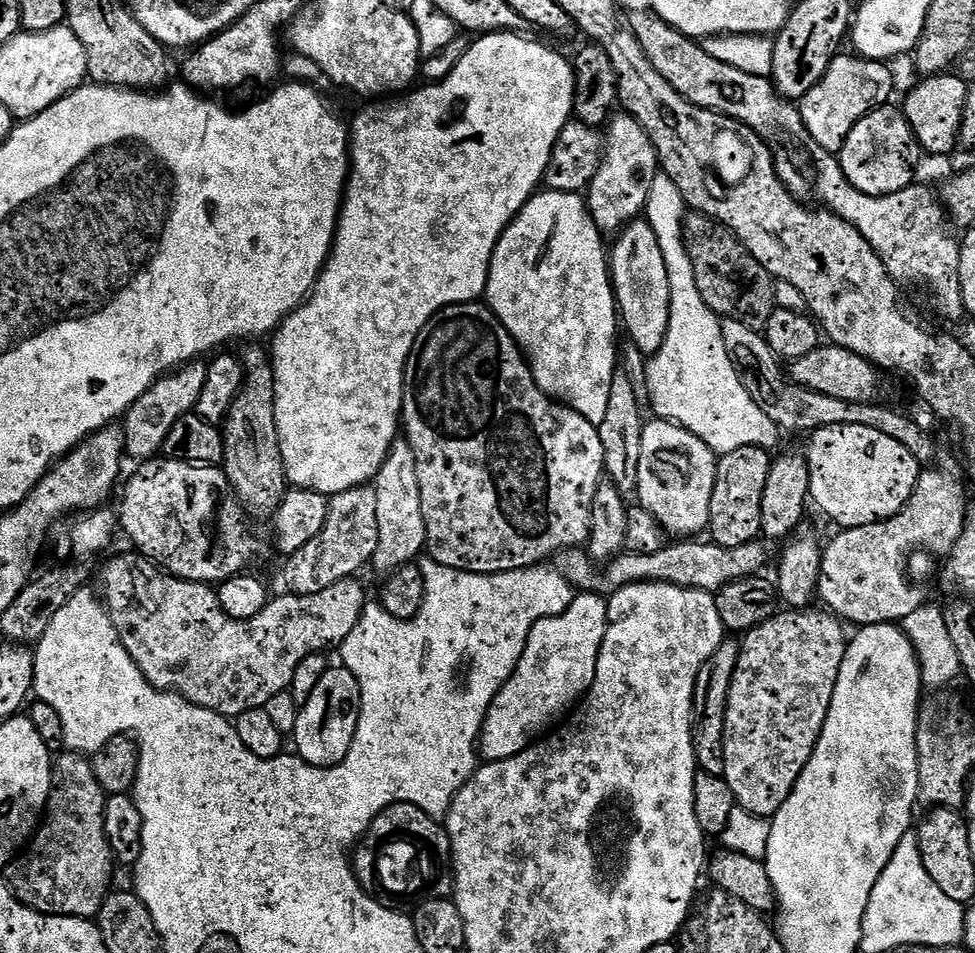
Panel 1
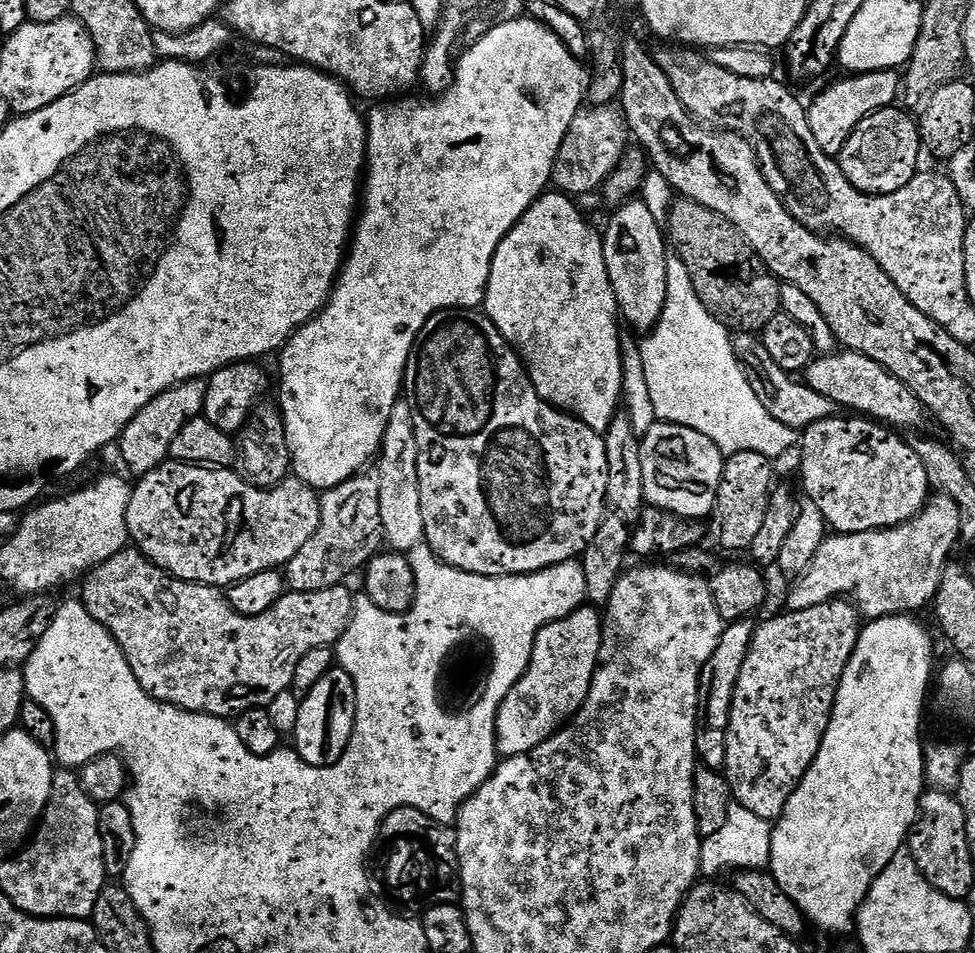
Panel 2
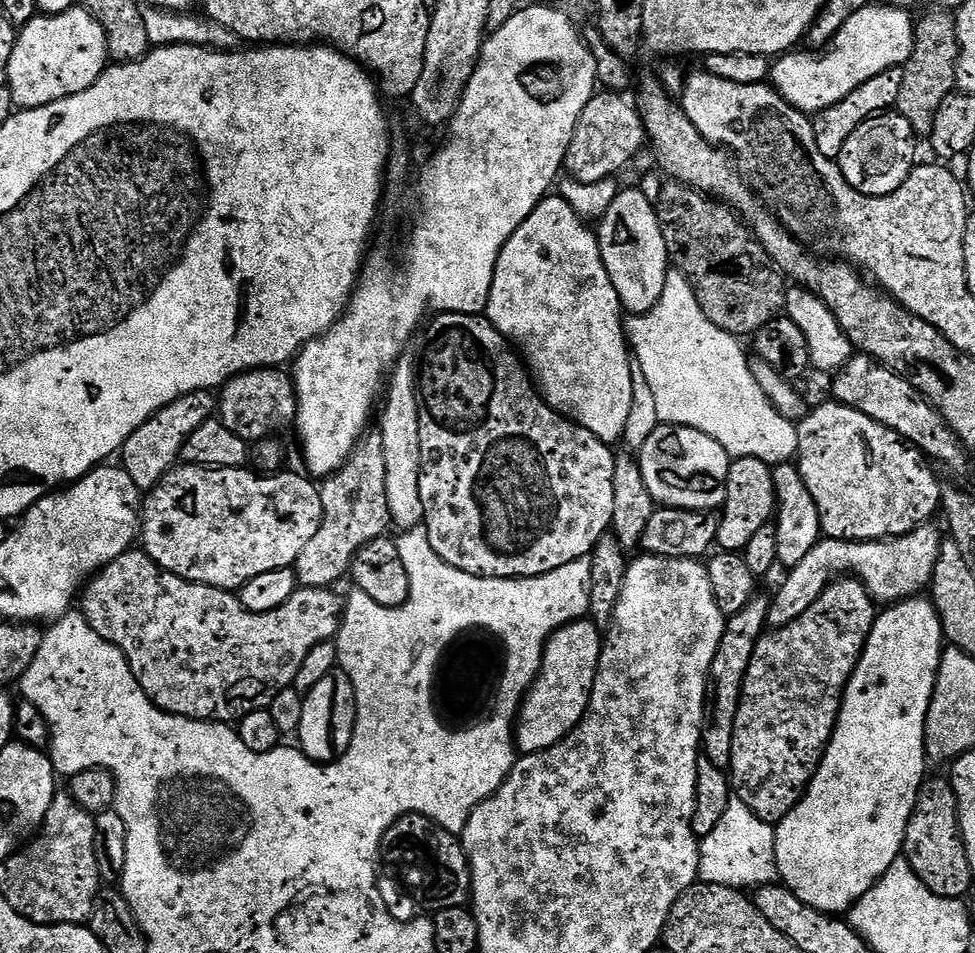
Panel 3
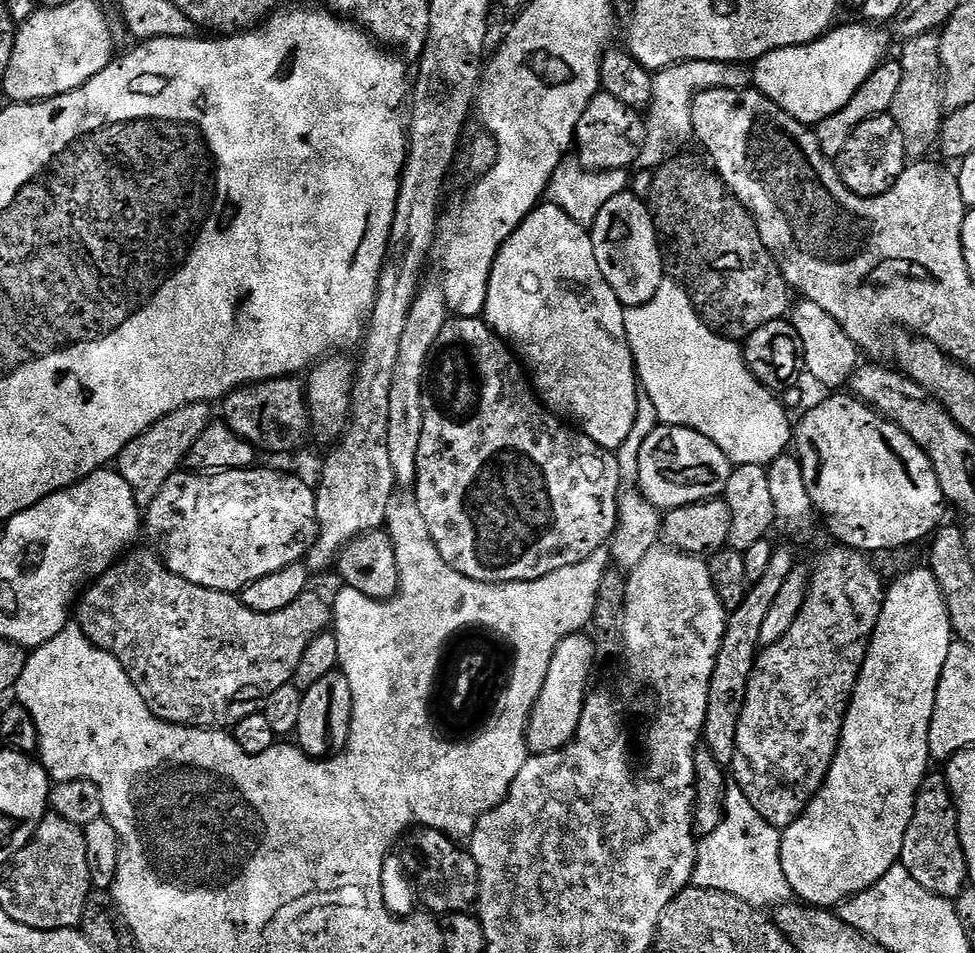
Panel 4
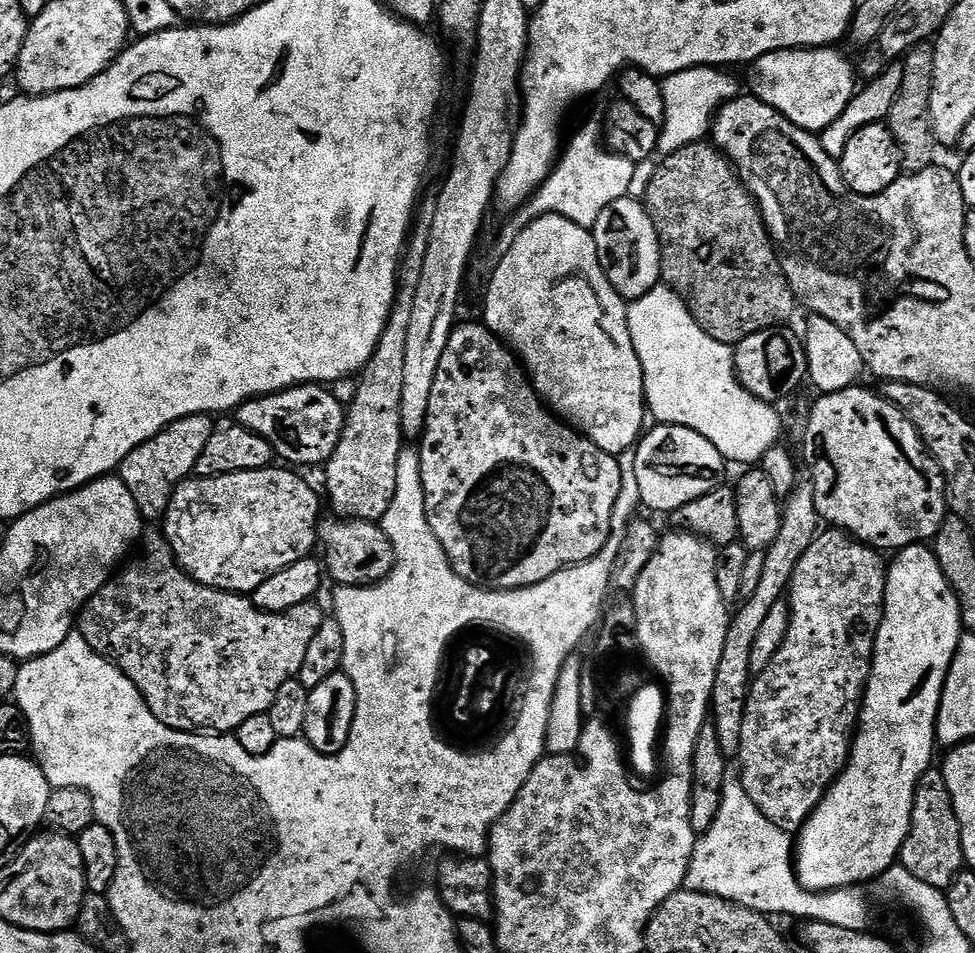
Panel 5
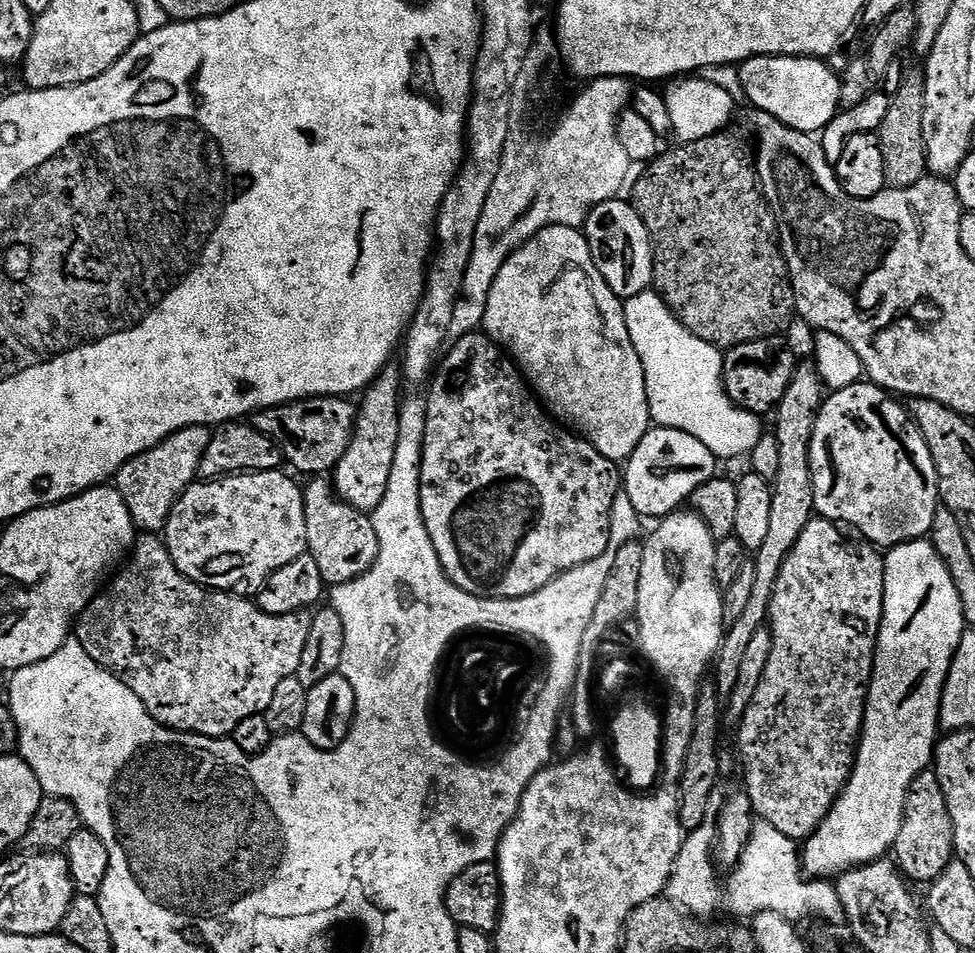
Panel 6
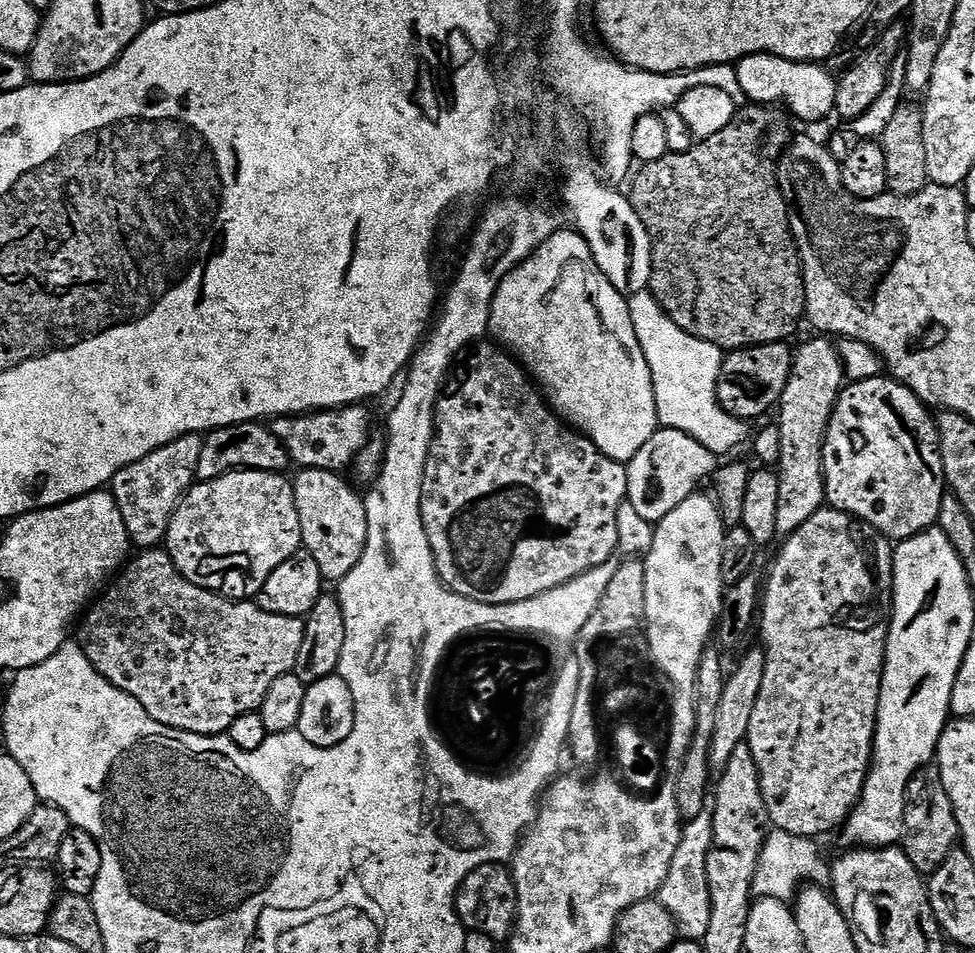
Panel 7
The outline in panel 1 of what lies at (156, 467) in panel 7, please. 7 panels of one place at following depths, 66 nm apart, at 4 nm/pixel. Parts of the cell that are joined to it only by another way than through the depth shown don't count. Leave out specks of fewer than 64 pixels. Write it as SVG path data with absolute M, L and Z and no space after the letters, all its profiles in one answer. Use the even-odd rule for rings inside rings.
M203 359L192 360L189 364L181 364L179 368L160 377L130 406L122 417L124 430L124 451L136 462L147 462L159 457L164 450L164 443L178 418L189 415L195 409L198 398L202 398L202 390L206 387L207 363Z

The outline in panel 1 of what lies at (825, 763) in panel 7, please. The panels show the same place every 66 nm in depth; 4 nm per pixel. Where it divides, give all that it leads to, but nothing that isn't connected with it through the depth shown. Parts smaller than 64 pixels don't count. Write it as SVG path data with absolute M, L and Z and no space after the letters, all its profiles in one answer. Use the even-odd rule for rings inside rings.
M827 610L816 611L777 611L776 615L762 622L762 626L743 633L740 640L740 657L730 682L726 710L726 770L723 778L730 790L734 790L737 805L755 816L775 816L782 802L790 798L806 762L810 762L814 754L834 698L834 686L838 686L838 674L846 658L849 637L844 636L845 625L839 616Z

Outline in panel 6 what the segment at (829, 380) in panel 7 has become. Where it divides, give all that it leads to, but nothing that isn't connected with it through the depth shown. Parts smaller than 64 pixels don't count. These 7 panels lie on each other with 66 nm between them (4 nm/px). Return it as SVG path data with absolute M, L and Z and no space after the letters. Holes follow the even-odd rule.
M797 367L794 378L780 399L775 409L776 428L774 435L778 438L778 446L782 450L782 463L774 473L774 487L770 504L770 527L762 546L754 553L756 574L754 590L746 610L738 618L738 622L727 625L724 640L720 644L720 652L714 661L714 683L721 697L732 695L734 686L738 686L738 676L742 671L742 658L750 647L754 634L769 623L768 611L774 594L774 586L778 582L778 574L786 562L786 558L794 550L798 538L814 519L814 486L812 485L812 471L810 470L810 442L814 434L814 422L820 413L820 405L826 399L824 382L815 367Z

